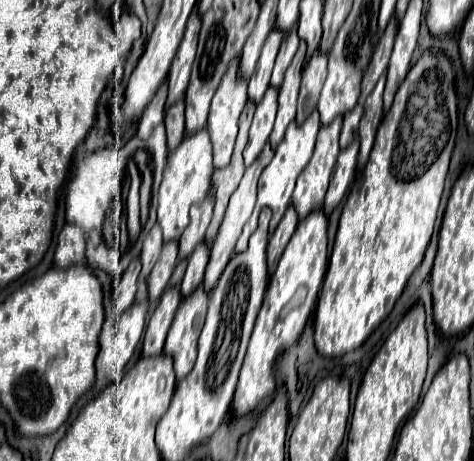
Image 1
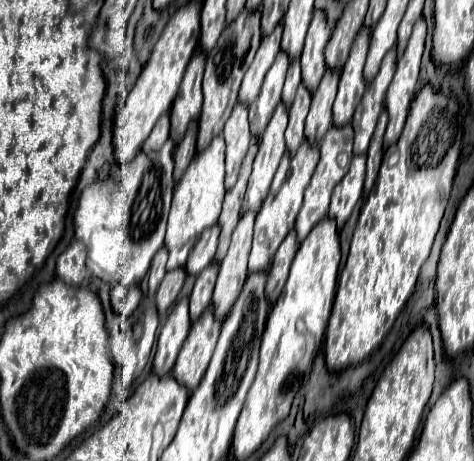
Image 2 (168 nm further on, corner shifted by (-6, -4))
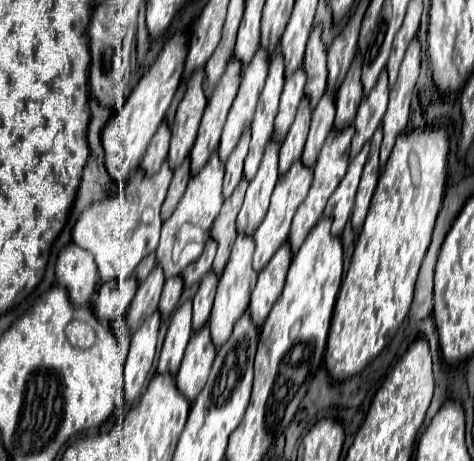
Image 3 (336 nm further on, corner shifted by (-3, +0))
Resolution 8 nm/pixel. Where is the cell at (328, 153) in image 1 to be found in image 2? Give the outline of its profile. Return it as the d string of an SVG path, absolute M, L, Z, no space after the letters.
M344 125L344 127L332 127L328 131L328 135L324 137L324 141L320 143L320 163L316 167L316 173L312 177L312 183L306 189L304 195L304 205L296 217L296 233L298 233L298 243L302 243L306 239L306 235L312 231L312 227L326 217L328 213L328 205L330 205L330 197L334 187L338 185L338 181L346 175L350 161L352 161L354 153L352 153L352 127Z

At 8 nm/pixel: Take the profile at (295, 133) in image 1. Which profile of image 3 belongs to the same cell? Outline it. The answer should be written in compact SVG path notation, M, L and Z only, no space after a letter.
M301 161L293 163L291 169L285 173L285 175L279 175L279 181L275 185L275 191L271 195L271 205L269 205L269 211L263 219L263 223L257 227L257 231L253 233L253 239L255 239L255 253L253 253L253 269L255 271L261 271L269 259L275 255L275 251L287 241L289 237L289 227L291 227L291 219L297 211L297 207L301 205L301 201L305 199L305 195L309 193L309 187L311 187L311 181L313 181L313 167L303 167Z

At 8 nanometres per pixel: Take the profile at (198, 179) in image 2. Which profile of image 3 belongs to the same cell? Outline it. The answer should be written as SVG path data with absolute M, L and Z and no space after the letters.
M213 151L207 165L197 175L193 175L189 179L187 189L185 189L179 205L175 207L173 215L163 221L161 239L159 239L159 247L157 247L157 263L163 267L165 277L179 275L189 263L196 261L203 252L205 243L210 237L213 221L224 202L223 195L221 195L224 174L224 163L219 159L217 151Z

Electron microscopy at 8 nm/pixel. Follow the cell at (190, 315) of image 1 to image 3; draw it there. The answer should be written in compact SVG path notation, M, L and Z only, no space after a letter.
M209 325L201 327L197 333L193 333L193 339L189 341L189 347L185 349L179 373L177 373L177 389L193 401L201 387L207 381L207 375L211 371L211 363L215 359L215 345L209 337Z

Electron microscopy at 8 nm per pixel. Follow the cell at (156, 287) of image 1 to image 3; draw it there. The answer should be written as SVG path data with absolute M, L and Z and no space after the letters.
M181 275L171 277L171 279L165 281L163 293L161 293L161 301L159 301L159 313L161 313L163 319L169 319L169 315L173 313L177 301L179 301L181 289L183 289L183 279L181 279Z

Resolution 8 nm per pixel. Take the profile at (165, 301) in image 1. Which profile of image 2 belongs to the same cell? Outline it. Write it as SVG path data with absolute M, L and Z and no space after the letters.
M188 299L178 301L172 309L166 325L160 331L156 357L154 357L154 373L156 375L170 375L180 353L180 347L190 331L190 317L188 317Z

